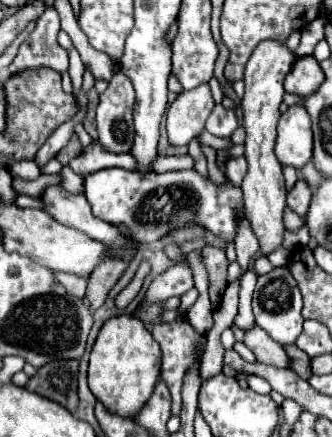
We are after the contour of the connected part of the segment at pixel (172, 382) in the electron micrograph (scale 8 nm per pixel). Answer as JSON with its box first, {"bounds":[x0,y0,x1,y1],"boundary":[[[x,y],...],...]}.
{"bounds":[151,312,207,416],"boundary":[[[181,312],[171,324],[151,326],[151,334],[153,334],[153,338],[159,342],[161,352],[163,352],[161,378],[165,380],[171,398],[173,398],[173,404],[171,404],[173,416],[179,416],[179,414],[181,414],[181,406],[183,406],[183,400],[181,400],[183,378],[185,378],[185,374],[187,374],[187,370],[189,370],[191,366],[197,366],[197,364],[199,364],[199,358],[197,358],[195,350],[201,350],[201,352],[203,352],[203,348],[205,348],[205,344],[207,344],[207,338],[205,338],[203,334],[199,334],[199,332],[191,326],[191,322],[189,322],[189,318],[187,318],[187,312]]]}

